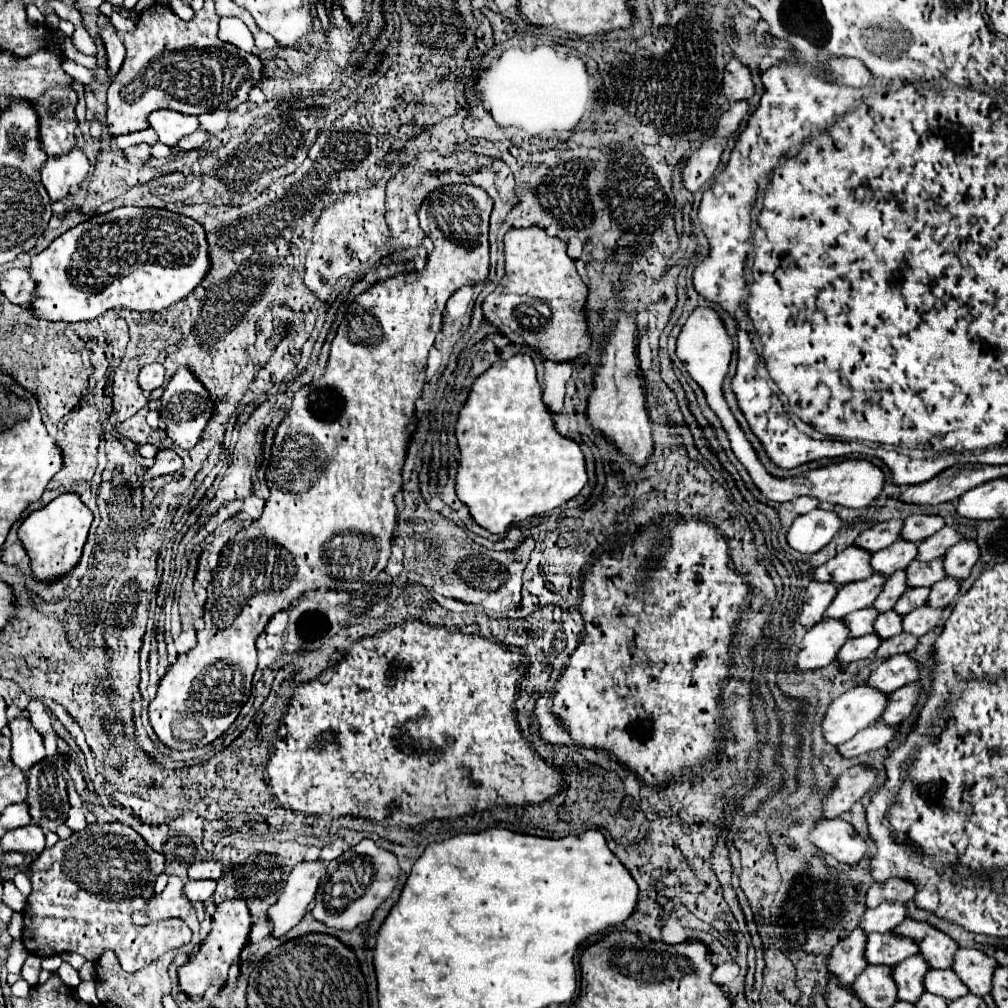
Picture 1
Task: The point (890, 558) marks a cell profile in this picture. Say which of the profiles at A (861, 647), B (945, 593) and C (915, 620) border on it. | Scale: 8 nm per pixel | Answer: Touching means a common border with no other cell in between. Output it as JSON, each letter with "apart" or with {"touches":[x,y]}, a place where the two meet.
{"A":"apart","B":"apart","C":"apart"}

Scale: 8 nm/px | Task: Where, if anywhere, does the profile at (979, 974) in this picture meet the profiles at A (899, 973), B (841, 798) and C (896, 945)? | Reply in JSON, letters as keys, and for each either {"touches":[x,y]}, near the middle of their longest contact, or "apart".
{"A":"apart","B":"apart","C":"apart"}

